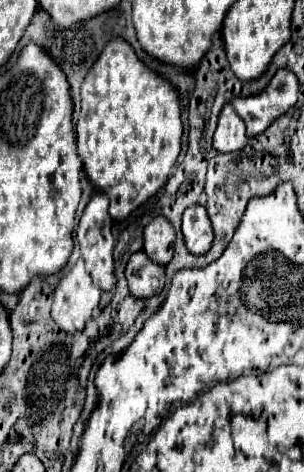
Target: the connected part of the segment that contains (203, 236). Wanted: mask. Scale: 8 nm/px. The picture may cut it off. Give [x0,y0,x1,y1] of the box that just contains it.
[182,205,212,255]

